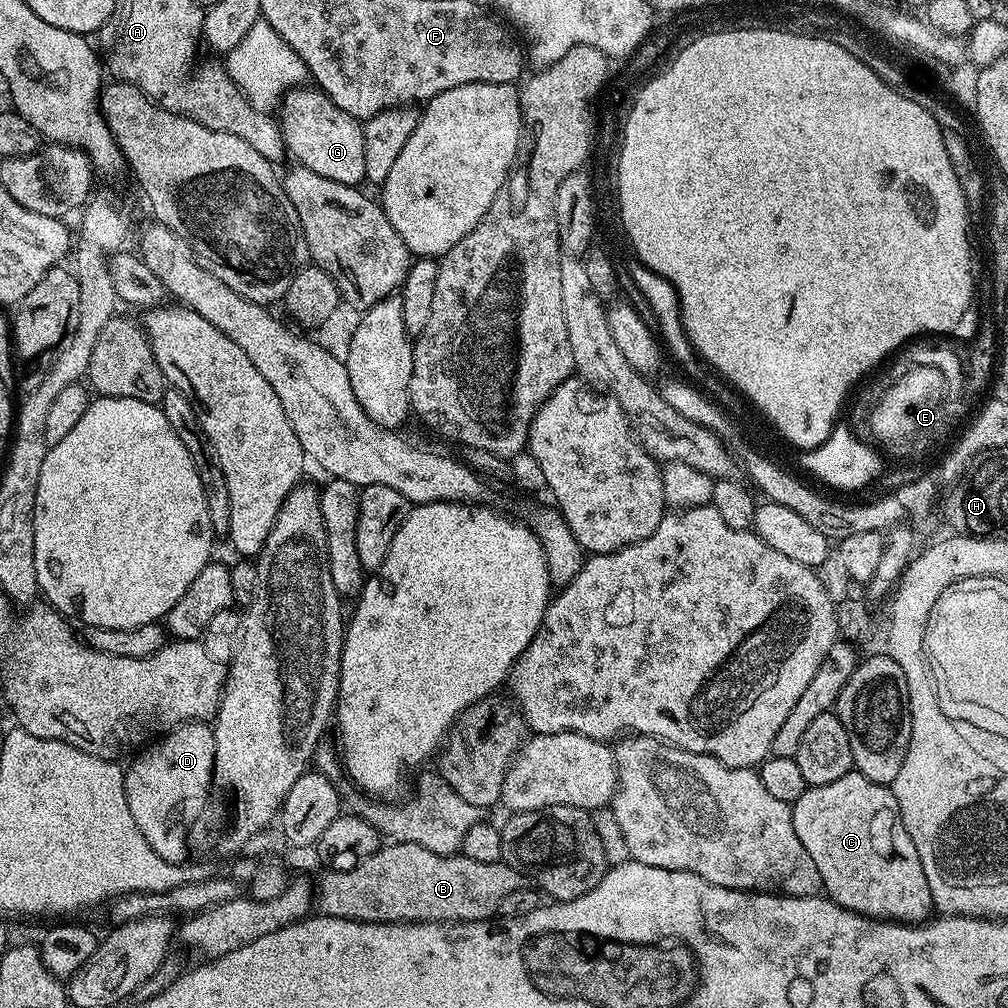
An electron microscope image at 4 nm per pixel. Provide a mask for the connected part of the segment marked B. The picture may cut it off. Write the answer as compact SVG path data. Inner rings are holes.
M395 842L382 846L364 860L356 860L351 866L332 871L336 872L322 877L318 882L315 881L315 907L329 916L379 924L398 924L418 920L433 922L487 920L499 913L500 903L502 898L506 898L506 894L514 894L514 890L525 887L526 884L526 876L521 869L514 868L500 860L474 862L474 858L466 858L462 854L443 856L426 850L426 846Z

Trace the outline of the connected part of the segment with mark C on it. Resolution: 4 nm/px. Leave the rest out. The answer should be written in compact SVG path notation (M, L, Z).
M853 770L847 772L842 778L836 779L835 782L826 782L826 786L810 786L804 791L802 798L798 798L792 805L792 817L794 818L794 834L798 834L802 846L806 846L806 854L810 854L810 858L814 858L814 866L818 866L818 874L822 878L823 895L835 904L851 912L868 916L871 920L895 920L901 924L917 925L933 915L934 905L930 894L930 882L926 882L926 870L922 870L922 862L918 858L918 850L914 850L914 842L910 842L910 834L906 834L900 807L889 785L870 782L870 778Z

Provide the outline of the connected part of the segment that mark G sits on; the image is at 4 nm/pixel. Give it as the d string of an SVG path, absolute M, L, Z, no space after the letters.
M315 86L292 88L285 93L278 109L280 129L284 132L284 147L296 164L322 174L334 182L359 185L366 174L364 125L346 110L338 110L327 94Z

